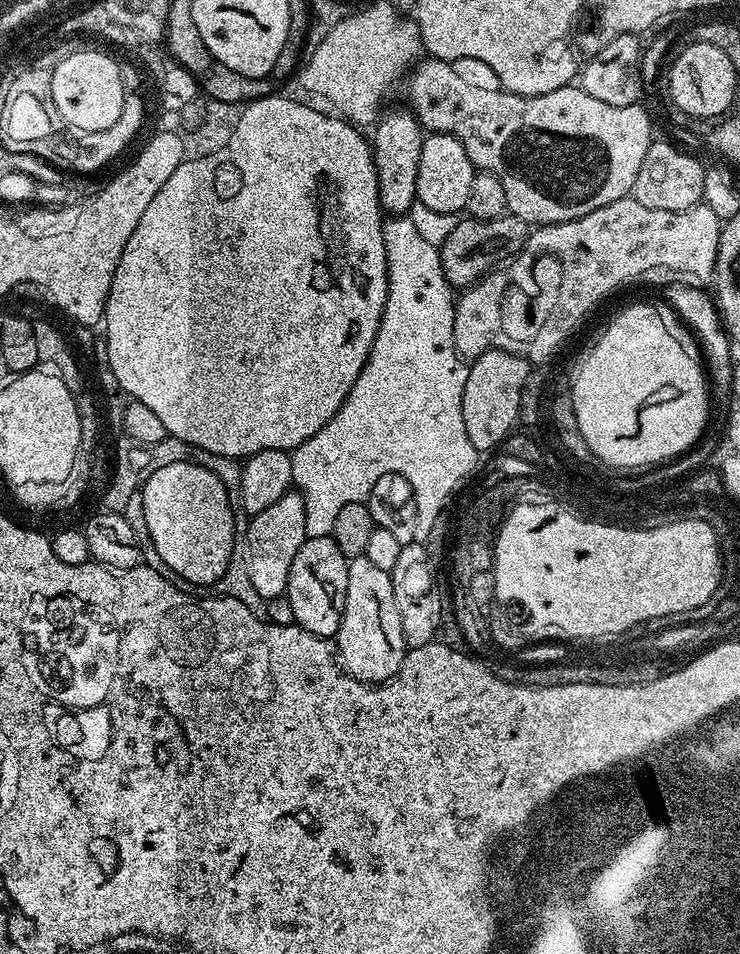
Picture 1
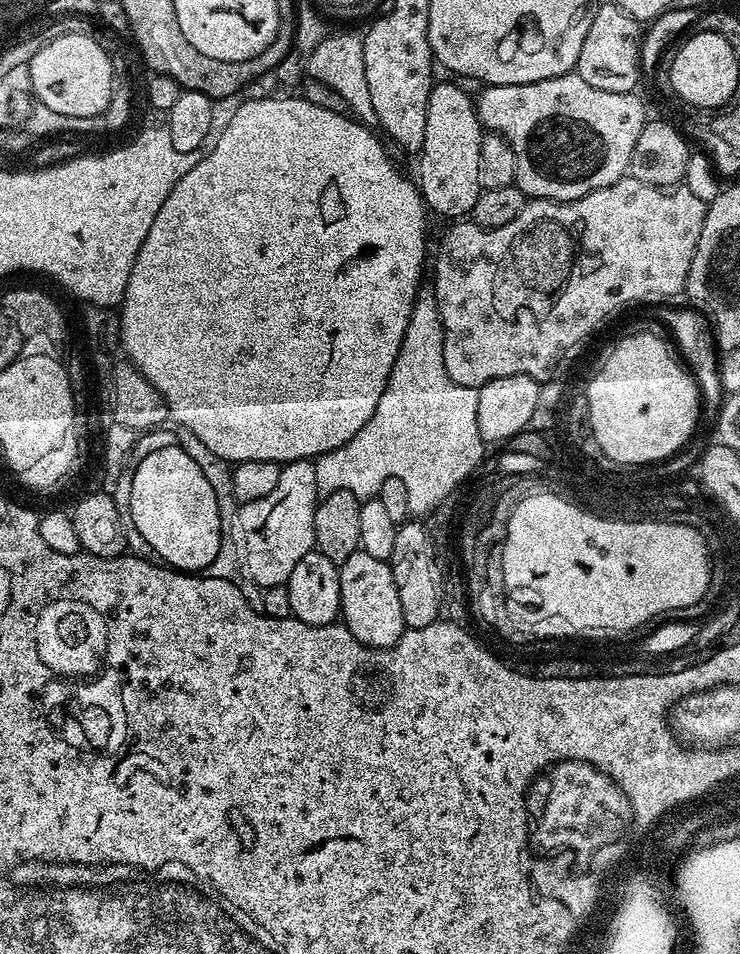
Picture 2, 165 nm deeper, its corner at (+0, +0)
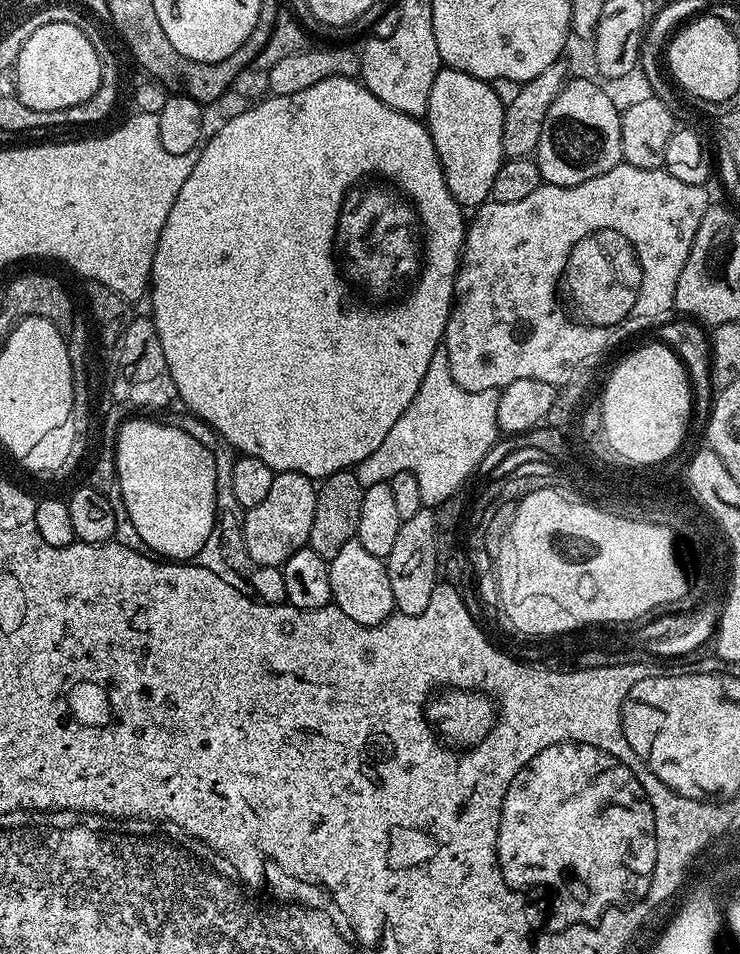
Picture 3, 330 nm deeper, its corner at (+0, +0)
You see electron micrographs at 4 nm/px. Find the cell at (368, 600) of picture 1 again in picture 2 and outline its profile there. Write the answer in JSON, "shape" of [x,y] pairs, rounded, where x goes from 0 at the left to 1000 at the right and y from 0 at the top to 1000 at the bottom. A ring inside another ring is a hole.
{"shape":[[[485,578],[473,581],[459,596],[459,646],[473,665],[501,679],[531,679],[549,661],[543,648],[543,631],[538,631],[538,614],[532,614],[528,590]]]}

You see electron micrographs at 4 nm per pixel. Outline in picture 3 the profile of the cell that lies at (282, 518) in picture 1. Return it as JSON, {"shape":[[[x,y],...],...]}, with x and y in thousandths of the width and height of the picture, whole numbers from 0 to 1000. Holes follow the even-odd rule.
{"shape":[[[376,495],[365,515],[349,530],[334,534],[330,541],[330,563],[327,569],[342,592],[354,595],[378,595],[405,574],[412,573],[419,564],[419,551],[424,551],[424,526],[427,525],[428,508],[416,499],[401,495]]]}

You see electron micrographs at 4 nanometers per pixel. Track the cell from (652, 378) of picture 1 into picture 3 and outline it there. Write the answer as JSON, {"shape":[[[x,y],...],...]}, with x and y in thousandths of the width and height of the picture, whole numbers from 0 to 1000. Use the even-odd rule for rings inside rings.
{"shape":[[[896,358],[859,365],[847,373],[838,373],[832,394],[822,403],[822,423],[816,423],[816,436],[822,436],[822,457],[827,465],[846,478],[854,478],[850,486],[861,488],[889,486],[912,479],[927,461],[927,454],[935,434],[935,404],[930,400],[930,389],[919,374]]]}

